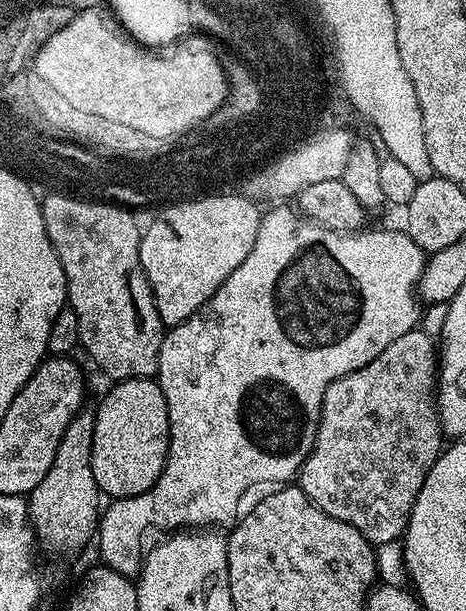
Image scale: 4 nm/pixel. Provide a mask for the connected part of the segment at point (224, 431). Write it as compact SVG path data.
M280 204L277 210L272 210L263 215L258 228L258 236L254 240L254 248L250 248L250 256L246 256L246 260L242 260L242 264L238 264L238 268L234 268L234 272L230 272L230 276L226 276L226 280L218 288L218 292L214 292L214 296L210 296L210 300L198 312L194 312L186 321L177 326L171 327L165 333L162 344L160 345L160 355L158 356L158 381L162 388L162 396L166 396L166 404L168 405L168 461L164 464L164 471L158 476L158 480L146 492L142 492L138 496L130 496L129 498L117 498L109 501L103 507L98 523L98 542L100 538L100 554L104 557L103 565L112 569L114 572L127 576L139 575L142 565L142 550L140 554L140 541L144 538L147 530L168 530L164 532L180 532L185 528L220 528L223 522L231 523L233 519L241 513L240 501L244 498L247 490L252 490L255 486L264 486L267 482L276 482L272 484L288 484L299 475L302 464L306 460L306 456L314 448L314 440L316 439L316 429L320 423L320 413L322 412L322 400L326 396L326 388L336 378L341 378L343 374L354 372L358 368L362 368L366 364L370 364L370 360L374 360L374 356L378 356L378 352L386 352L386 348L390 348L390 344L394 344L394 340L398 340L398 336L406 336L406 332L417 329L420 318L421 303L418 301L418 283L424 264L426 261L426 252L418 244L414 244L414 240L403 229L400 230L371 230L365 228L359 232L350 234L340 234L336 230L331 230L325 226L319 226L317 222L311 222L309 218L301 216L291 205Z

